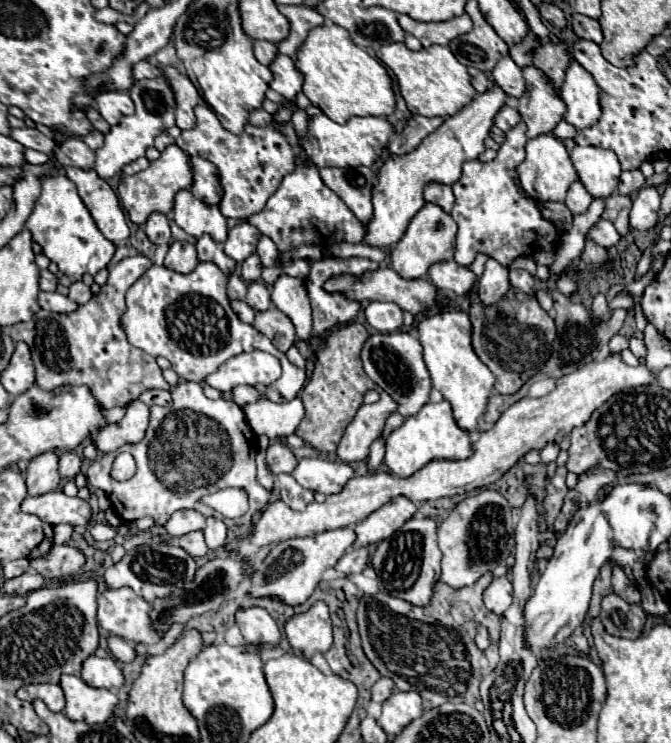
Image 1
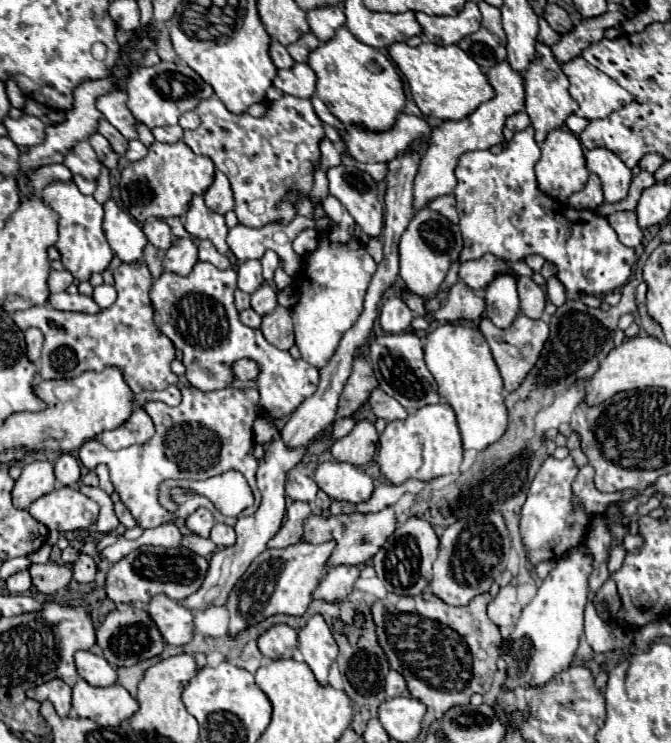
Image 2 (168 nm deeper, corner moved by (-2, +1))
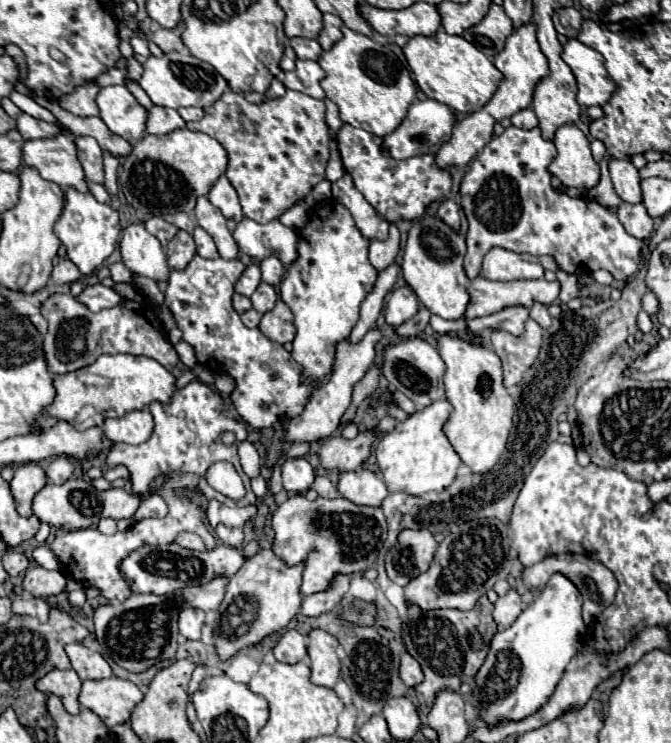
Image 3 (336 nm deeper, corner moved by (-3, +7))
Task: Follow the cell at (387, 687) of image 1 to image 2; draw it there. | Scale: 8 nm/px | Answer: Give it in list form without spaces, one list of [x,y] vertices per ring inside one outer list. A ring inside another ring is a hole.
[[[390,671],[386,675],[386,695],[388,697],[398,697],[398,695],[406,695],[408,693],[408,685],[404,681],[404,677],[400,677],[400,673]]]

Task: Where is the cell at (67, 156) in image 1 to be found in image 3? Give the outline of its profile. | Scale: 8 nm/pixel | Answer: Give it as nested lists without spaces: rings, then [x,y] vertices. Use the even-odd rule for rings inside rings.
[[[77,137],[77,157],[85,171],[85,177],[95,183],[103,183],[103,151],[93,137]]]

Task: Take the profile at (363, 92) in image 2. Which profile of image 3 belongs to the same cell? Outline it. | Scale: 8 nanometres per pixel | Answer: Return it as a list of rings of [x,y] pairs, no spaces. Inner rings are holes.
[[[347,25],[341,27],[341,33],[343,37],[319,57],[319,65],[325,71],[321,87],[339,107],[343,123],[365,129],[371,135],[385,137],[395,131],[407,115],[407,107],[415,99],[415,81],[411,79],[407,65],[403,65],[385,45],[349,29]]]

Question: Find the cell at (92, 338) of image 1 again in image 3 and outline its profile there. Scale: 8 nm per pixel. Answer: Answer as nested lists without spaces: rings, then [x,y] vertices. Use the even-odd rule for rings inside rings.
[[[133,273],[133,285],[143,295],[141,301],[123,301],[111,309],[103,309],[99,313],[91,313],[85,305],[75,301],[69,293],[51,295],[41,305],[41,315],[49,321],[49,331],[43,339],[45,361],[51,375],[77,371],[81,367],[91,365],[101,353],[131,353],[145,355],[159,361],[167,371],[173,371],[179,363],[175,347],[167,341],[163,333],[163,325],[159,319],[159,307],[163,305],[163,293],[157,283],[149,277],[141,277]]]

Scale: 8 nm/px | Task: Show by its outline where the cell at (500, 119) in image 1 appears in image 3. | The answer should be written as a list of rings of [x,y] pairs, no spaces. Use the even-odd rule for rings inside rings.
[[[523,109],[511,117],[511,123],[521,129],[533,129],[537,125],[537,115],[531,109]]]

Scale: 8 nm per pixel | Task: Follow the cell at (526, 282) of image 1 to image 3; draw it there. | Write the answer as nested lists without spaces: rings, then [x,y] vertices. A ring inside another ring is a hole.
[[[533,303],[533,307],[529,309],[531,319],[535,319],[543,329],[547,329],[551,325],[551,315],[547,311],[547,307],[543,303]]]

